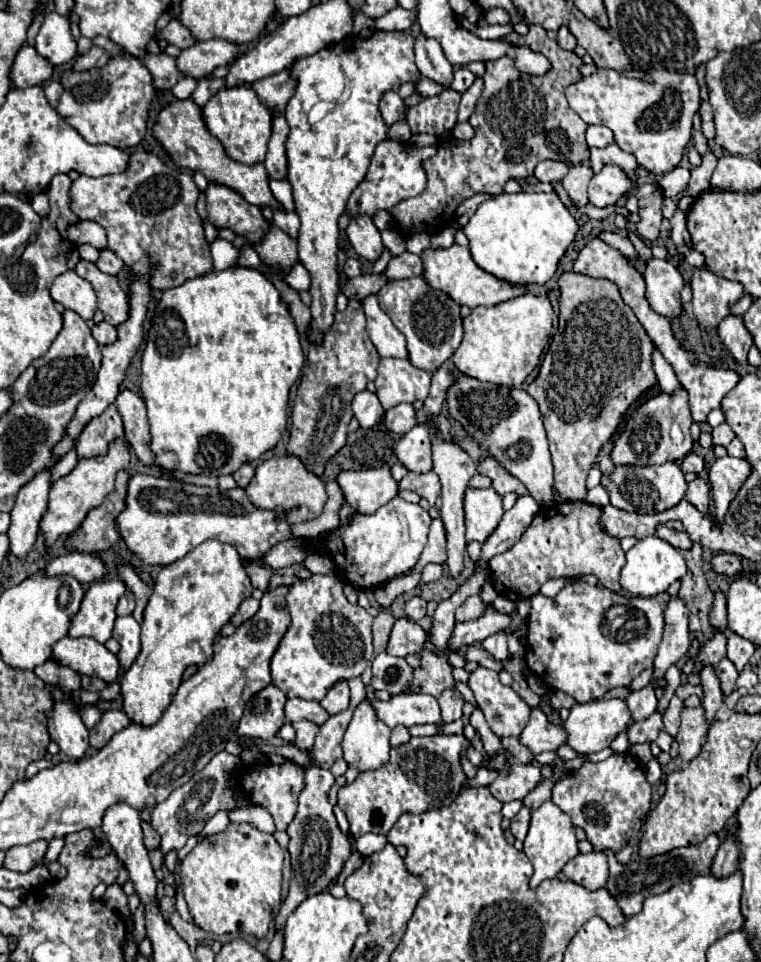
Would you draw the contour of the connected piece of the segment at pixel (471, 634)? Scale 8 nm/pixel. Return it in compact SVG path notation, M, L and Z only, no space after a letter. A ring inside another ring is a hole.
M487 605L479 619L455 625L453 635L449 639L449 647L453 651L459 651L467 645L483 641L499 631L505 631L511 625L511 621L513 621L513 615L501 615L501 611L493 611L493 607Z

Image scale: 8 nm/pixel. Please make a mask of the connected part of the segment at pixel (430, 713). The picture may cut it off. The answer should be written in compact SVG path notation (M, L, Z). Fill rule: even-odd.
M409 693L409 695L395 695L389 701L373 701L373 707L381 721L385 721L391 729L397 725L437 725L441 723L441 707L433 695L425 693Z

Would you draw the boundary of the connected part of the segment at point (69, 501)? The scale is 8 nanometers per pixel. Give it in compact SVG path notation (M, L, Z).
M117 439L113 445L109 445L109 453L105 457L81 459L69 475L57 479L49 493L47 513L43 515L43 519L39 523L45 545L51 547L59 537L73 535L73 531L77 531L77 527L83 523L85 515L93 507L97 507L97 503L101 503L101 499L105 499L105 495L109 495L109 491L113 491L117 471L127 469L127 467L129 467L129 449L127 449L125 441Z

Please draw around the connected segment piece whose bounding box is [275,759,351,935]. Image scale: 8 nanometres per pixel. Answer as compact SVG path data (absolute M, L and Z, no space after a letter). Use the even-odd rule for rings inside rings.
M311 759L311 765L305 769L305 787L299 795L299 809L293 819L293 823L287 827L287 833L291 837L289 841L289 853L291 853L291 863L293 863L293 877L289 885L289 895L281 903L281 909L275 917L275 931L283 935L285 921L287 917L299 907L303 899L309 895L321 893L331 885L331 881L341 873L345 859L351 855L351 843L347 835L337 825L333 805L329 803L329 789L335 783L335 777L331 775L329 769L323 769Z

